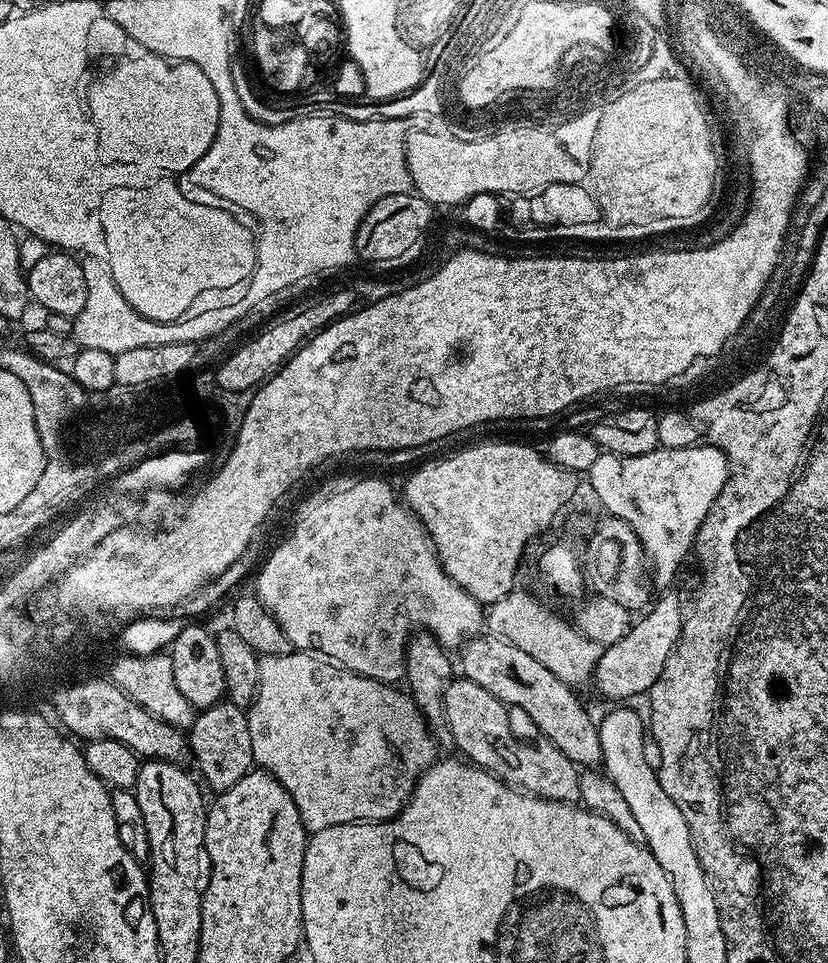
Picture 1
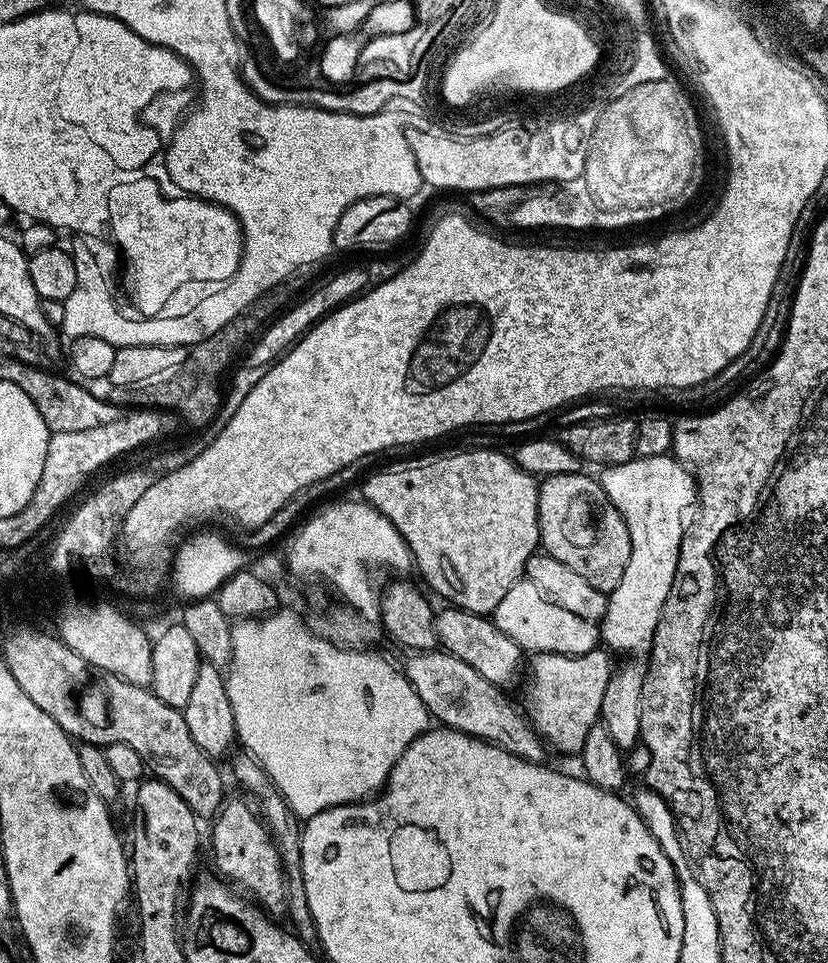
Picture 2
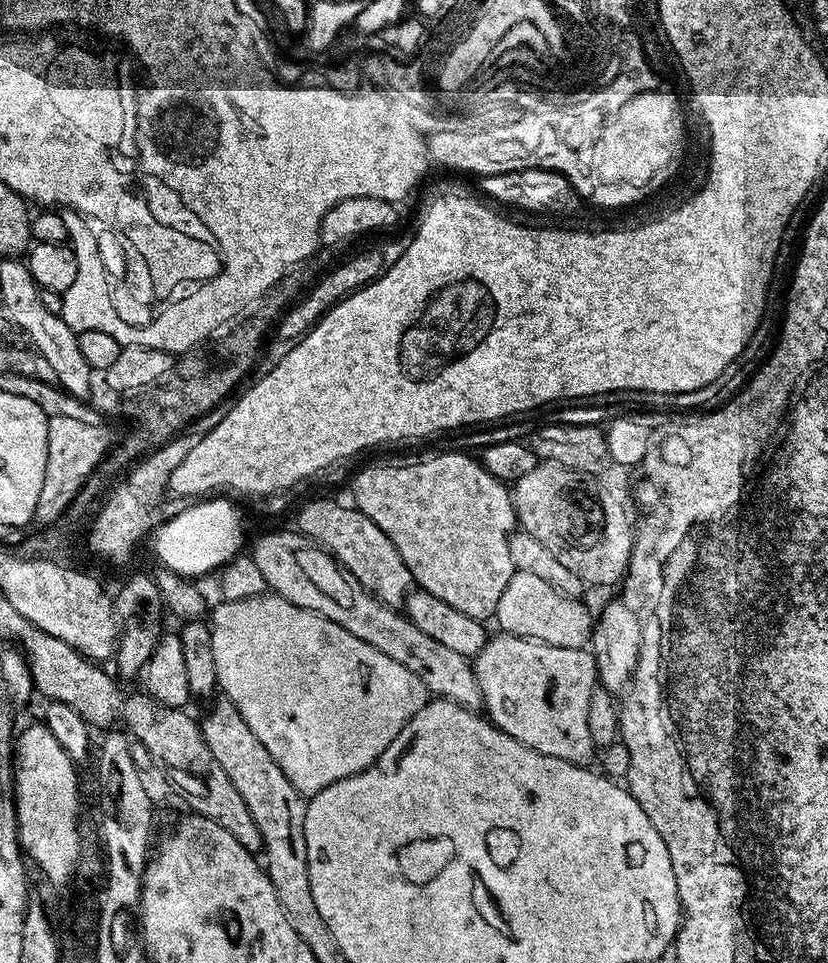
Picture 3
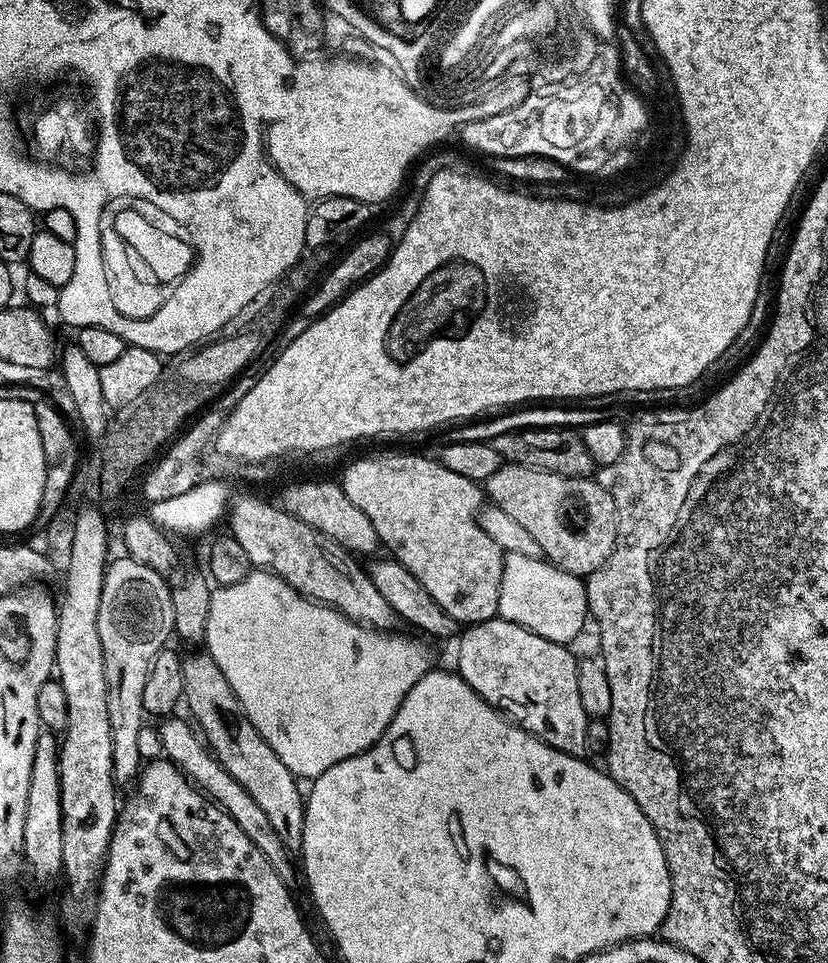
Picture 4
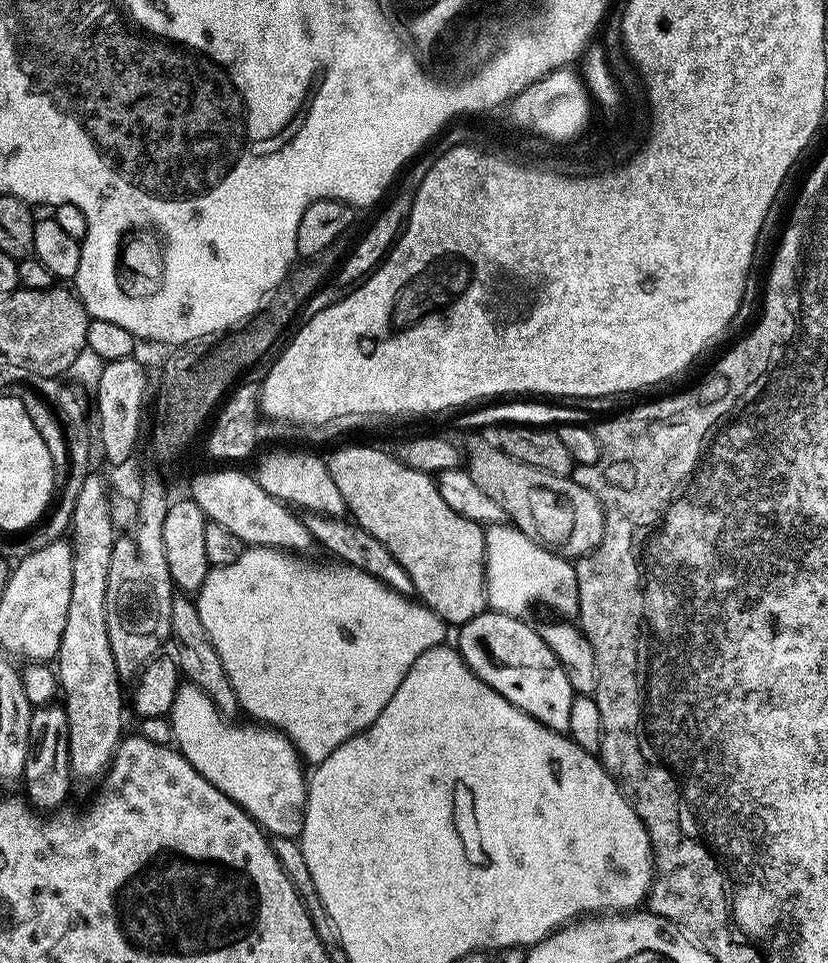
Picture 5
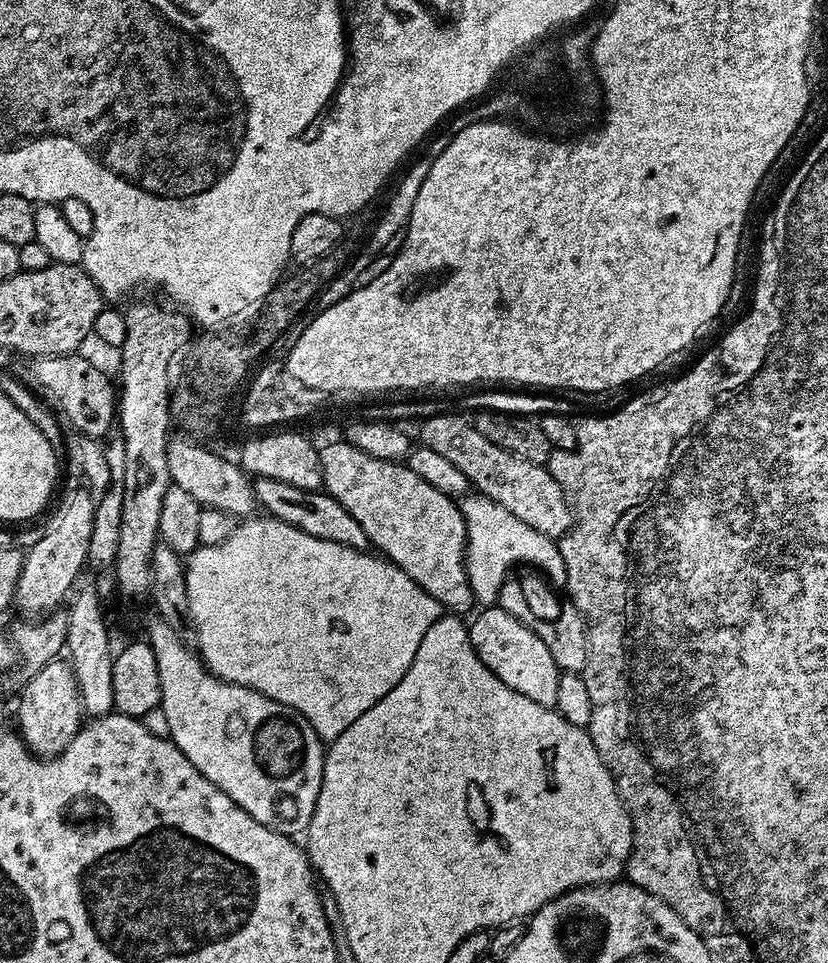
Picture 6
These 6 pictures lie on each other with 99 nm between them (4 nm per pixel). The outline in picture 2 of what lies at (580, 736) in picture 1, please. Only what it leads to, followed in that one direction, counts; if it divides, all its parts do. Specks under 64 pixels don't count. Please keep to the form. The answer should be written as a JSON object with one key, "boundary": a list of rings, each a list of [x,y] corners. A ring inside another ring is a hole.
{"boundary":[[[444,606],[436,612],[436,639],[442,645],[443,651],[452,656],[462,658],[466,666],[474,666],[486,682],[497,686],[505,686],[516,676],[516,671],[521,671],[522,650],[488,616],[479,616],[455,606]]]}

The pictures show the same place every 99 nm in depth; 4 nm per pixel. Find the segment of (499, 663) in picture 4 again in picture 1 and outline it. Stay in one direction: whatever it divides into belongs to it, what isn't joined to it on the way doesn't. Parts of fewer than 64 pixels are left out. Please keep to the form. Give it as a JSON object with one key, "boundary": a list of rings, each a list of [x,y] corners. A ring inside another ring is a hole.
{"boundary":[[[672,590],[665,591],[661,596],[664,597],[661,600],[659,597],[651,605],[650,611],[641,615],[623,638],[605,647],[600,661],[596,663],[594,685],[606,699],[616,700],[612,702],[631,701],[628,699],[639,692],[640,695],[647,694],[654,682],[658,682],[658,674],[662,674],[666,658],[670,658],[676,649],[686,612],[683,607],[680,609],[680,600]]]}

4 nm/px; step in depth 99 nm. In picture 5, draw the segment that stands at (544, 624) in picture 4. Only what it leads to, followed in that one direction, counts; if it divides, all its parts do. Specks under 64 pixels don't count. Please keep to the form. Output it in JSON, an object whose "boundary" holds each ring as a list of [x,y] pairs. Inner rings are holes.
{"boundary":[[[489,524],[484,528],[484,577],[488,608],[507,616],[527,617],[535,604],[549,608],[560,618],[576,618],[578,606],[578,574],[567,556],[559,556],[534,542],[519,530],[508,532],[509,525]]]}

